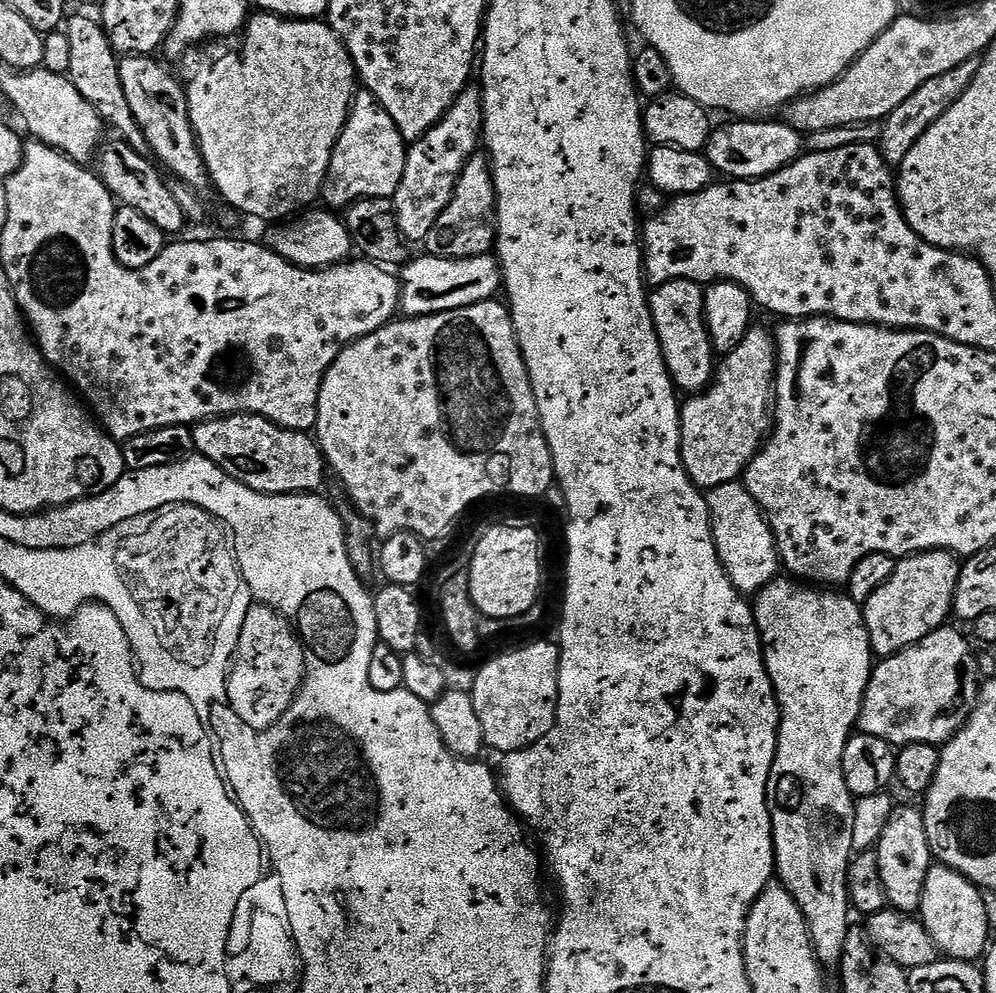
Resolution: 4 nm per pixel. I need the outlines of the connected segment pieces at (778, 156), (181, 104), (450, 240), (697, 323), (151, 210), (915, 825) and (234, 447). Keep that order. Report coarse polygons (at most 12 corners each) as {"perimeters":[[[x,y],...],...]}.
{"perimeters":[[[768,118],[713,131],[721,177],[757,180],[795,162],[805,137]],[[155,55],[126,56],[126,102],[151,155],[193,190],[208,167],[185,85]],[[477,154],[426,241],[433,256],[496,242],[496,187]],[[667,280],[650,296],[664,361],[681,393],[713,383],[718,356],[704,288]],[[116,138],[98,175],[123,207],[166,234],[190,221],[161,169]],[[893,807],[875,844],[889,905],[915,913],[934,866],[924,813]],[[249,412],[192,428],[194,449],[271,496],[316,494],[309,433]]]}

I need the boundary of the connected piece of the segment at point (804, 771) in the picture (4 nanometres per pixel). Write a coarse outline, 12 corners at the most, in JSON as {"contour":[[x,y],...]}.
{"contour":[[755,593],[780,704],[776,876],[823,965],[848,941],[842,754],[874,653],[861,605]]}

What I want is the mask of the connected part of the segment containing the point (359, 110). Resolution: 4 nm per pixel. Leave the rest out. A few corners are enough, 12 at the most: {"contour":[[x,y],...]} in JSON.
{"contour":[[360,90],[332,151],[332,210],[395,197],[408,149]]}

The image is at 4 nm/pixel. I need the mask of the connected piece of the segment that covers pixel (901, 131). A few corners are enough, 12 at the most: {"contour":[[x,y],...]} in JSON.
{"contour":[[962,62],[883,121],[878,141],[889,166],[962,98],[977,67]]}

